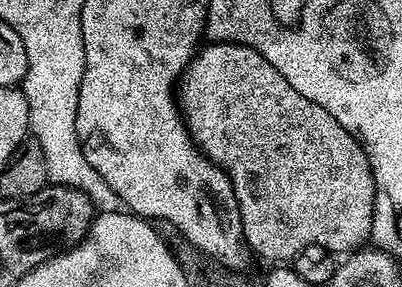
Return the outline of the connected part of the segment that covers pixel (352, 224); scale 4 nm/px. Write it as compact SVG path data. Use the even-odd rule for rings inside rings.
M227 41L203 44L177 82L176 100L182 120L185 121L186 129L194 144L201 148L211 163L230 174L230 183L234 188L234 202L238 205L242 224L242 234L249 252L255 258L263 257L266 261L274 261L270 263L286 263L309 245L319 245L335 255L346 255L367 244L374 210L374 171L370 168L362 144L351 133L344 131L344 127L340 127L340 123L336 123L336 119L332 119L332 115L328 115L324 107L312 103L312 99L304 99L304 95L300 95L300 91L296 91L296 87L292 87L292 83L288 83L288 79L284 79L284 75L280 75L280 71L276 71L276 67L272 67L272 63L264 59L264 55L260 55L260 51L247 45L237 45Z

